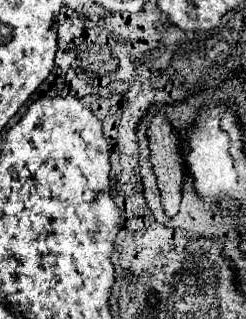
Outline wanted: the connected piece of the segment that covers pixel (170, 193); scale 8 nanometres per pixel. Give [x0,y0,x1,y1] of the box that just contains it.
[147,114,183,216]

